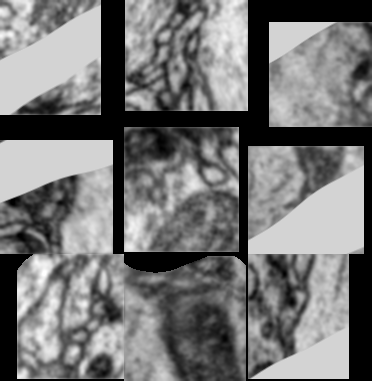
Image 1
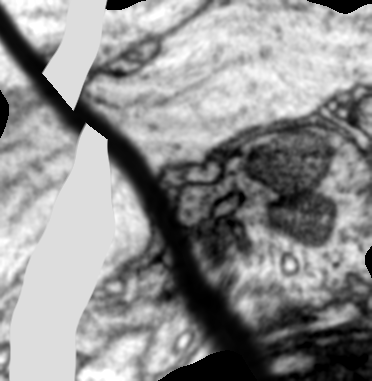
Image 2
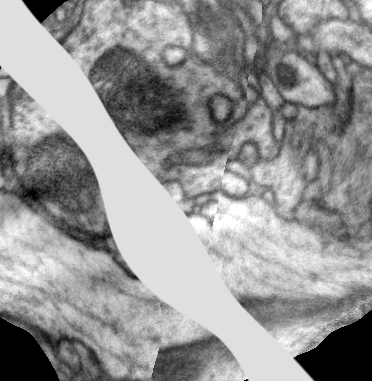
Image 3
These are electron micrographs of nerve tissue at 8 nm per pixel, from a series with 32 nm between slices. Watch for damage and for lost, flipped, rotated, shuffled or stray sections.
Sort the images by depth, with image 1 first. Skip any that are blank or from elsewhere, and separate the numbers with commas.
1, 3, 2

